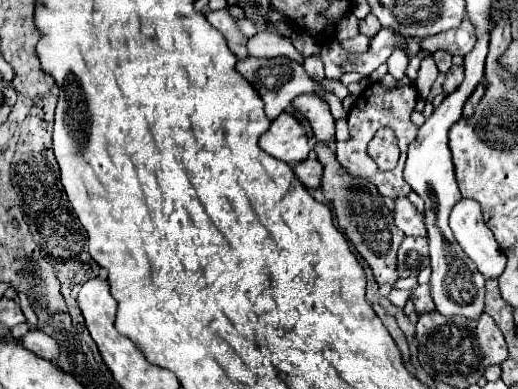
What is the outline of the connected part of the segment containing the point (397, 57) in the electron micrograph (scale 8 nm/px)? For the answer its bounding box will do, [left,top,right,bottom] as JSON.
[388,51,408,79]

